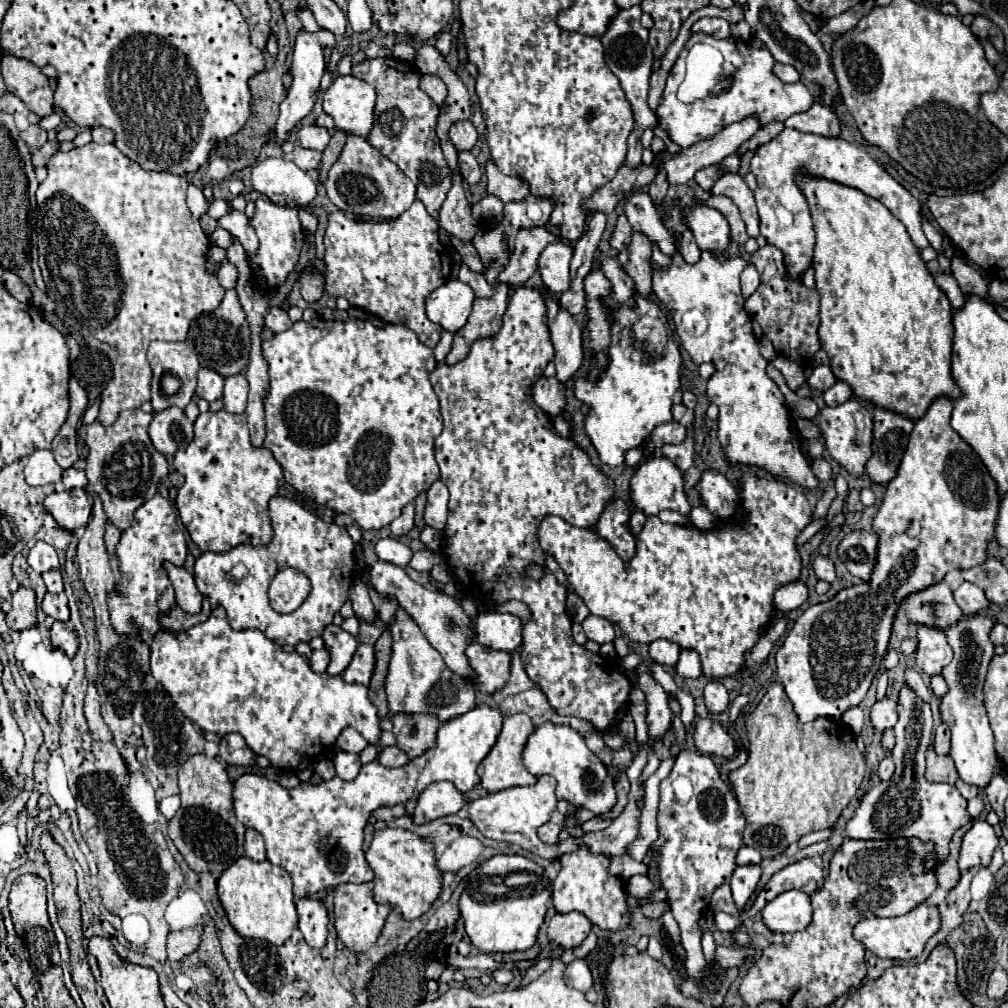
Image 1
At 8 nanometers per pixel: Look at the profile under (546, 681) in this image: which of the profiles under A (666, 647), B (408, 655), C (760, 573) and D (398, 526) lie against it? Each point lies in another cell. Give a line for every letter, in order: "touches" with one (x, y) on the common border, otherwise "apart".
A: apart
B: apart
C: touches (559, 517)
D: apart

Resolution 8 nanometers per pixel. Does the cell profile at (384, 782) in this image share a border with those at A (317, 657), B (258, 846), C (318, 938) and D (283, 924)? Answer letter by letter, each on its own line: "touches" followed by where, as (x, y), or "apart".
A: apart
B: touches (263, 838)
C: touches (303, 897)
D: touches (287, 873)

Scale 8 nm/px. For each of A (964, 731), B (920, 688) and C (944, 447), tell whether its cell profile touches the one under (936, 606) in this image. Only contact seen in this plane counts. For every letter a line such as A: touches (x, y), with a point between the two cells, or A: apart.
A: touches (956, 623)
B: apart
C: touches (920, 589)

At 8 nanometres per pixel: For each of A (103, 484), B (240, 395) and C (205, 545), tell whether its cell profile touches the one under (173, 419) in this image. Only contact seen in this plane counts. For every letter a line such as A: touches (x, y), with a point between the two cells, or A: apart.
A: touches (151, 440)
B: apart
C: touches (188, 443)

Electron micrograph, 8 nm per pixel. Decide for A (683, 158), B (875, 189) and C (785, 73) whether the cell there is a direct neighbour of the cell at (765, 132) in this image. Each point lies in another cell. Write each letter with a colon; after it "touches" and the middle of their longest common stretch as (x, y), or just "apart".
A: touches (748, 139)
B: touches (770, 139)
C: apart

